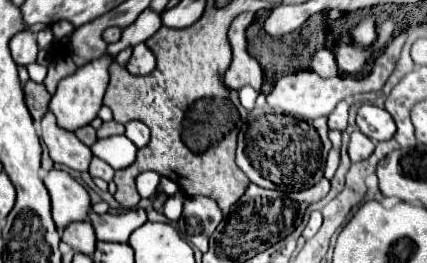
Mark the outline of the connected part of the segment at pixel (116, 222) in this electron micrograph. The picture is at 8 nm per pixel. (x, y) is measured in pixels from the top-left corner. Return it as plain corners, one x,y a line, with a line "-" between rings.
133,208
125,214
95,214
89,212
89,222
93,224
97,240
103,242
127,242
131,232
147,222
143,208

